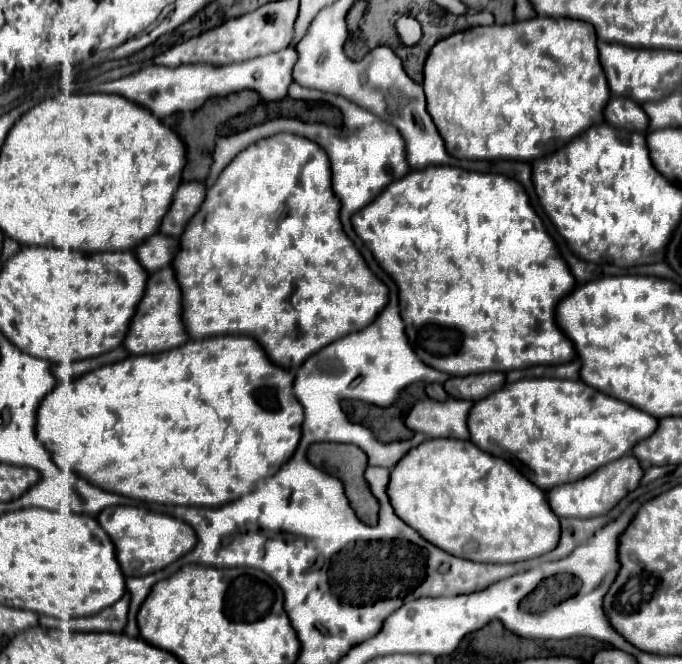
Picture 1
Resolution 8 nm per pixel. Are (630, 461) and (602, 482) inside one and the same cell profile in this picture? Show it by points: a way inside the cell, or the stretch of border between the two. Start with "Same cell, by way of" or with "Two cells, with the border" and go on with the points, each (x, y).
Same cell, by way of (609, 475)

